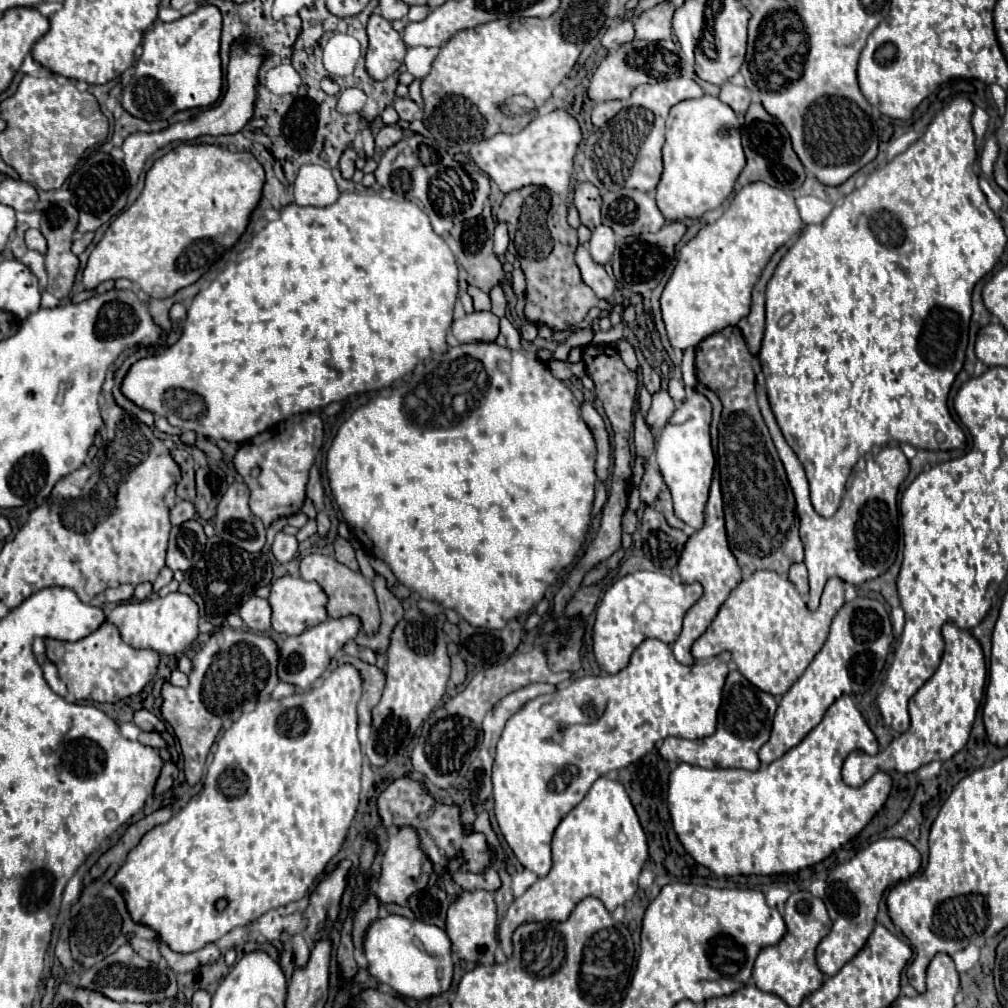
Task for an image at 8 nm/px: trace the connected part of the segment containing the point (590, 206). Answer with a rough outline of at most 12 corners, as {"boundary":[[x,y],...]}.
{"boundary":[[592,183],[574,189],[582,225],[600,225],[600,193]]}

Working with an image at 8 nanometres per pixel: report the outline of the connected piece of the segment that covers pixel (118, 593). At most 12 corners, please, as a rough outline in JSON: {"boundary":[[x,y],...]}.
{"boundary":[[134,585],[104,591],[108,603],[132,599]]}

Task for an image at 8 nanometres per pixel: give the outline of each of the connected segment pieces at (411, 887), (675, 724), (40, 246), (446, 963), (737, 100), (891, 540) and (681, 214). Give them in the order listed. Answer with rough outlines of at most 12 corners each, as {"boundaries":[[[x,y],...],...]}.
{"boundaries":[[[414,827],[390,835],[374,893],[406,905],[432,861]],[[644,639],[616,675],[528,701],[496,819],[538,877],[590,785],[716,731],[726,653]],[[38,229],[26,231],[26,247],[46,251],[44,235]],[[394,913],[366,929],[368,973],[400,997],[450,987],[450,939]],[[722,85],[720,99],[730,103],[736,113],[750,105],[746,89]],[[756,383],[800,517],[818,607],[830,577],[858,585],[894,563],[896,497],[908,475],[898,445],[856,471],[824,519],[808,479]],[[712,95],[666,119],[656,203],[702,217],[746,163],[734,111]]]}

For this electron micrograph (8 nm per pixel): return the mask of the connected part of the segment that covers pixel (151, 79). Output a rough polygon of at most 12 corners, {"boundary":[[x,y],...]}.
{"boundary":[[222,15],[146,31],[122,107],[156,121],[221,97]]}

